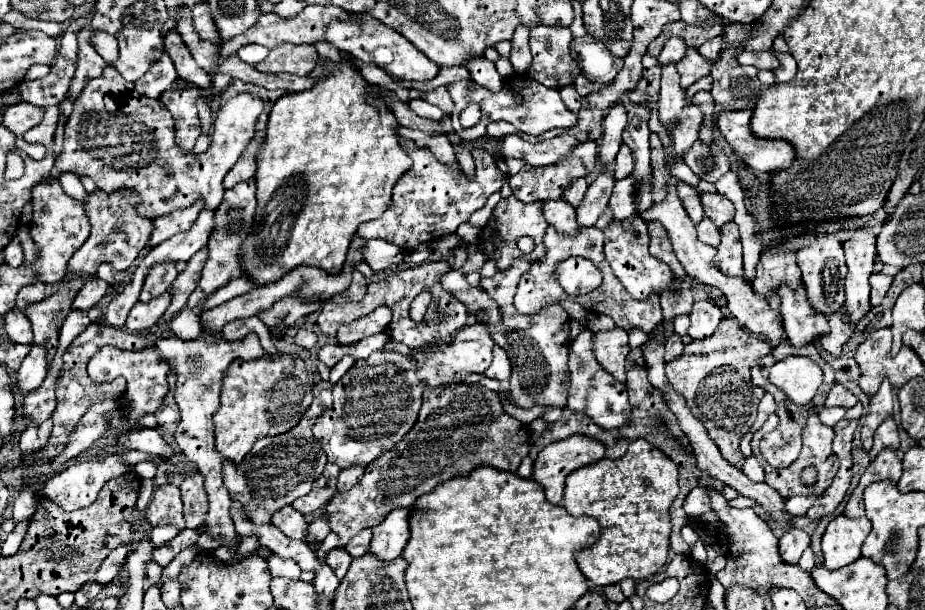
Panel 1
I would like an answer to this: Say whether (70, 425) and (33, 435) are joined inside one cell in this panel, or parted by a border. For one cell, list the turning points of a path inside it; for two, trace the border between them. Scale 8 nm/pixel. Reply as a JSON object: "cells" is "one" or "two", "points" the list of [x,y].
{"cells":"two","points":[[23,453],[37,452],[40,448],[47,445],[53,429],[53,422],[50,417]]}

